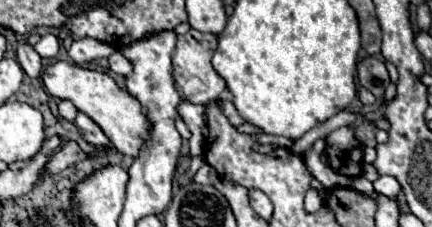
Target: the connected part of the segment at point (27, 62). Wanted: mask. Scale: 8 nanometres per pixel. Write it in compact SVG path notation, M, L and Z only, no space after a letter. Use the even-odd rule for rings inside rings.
M20 42L18 48L16 48L16 60L20 62L22 70L32 76L32 78L38 78L40 72L42 72L42 58L40 54L34 50L32 44L28 42Z

